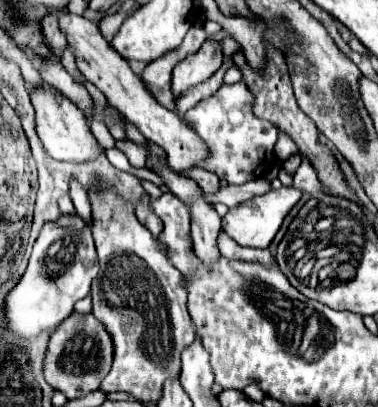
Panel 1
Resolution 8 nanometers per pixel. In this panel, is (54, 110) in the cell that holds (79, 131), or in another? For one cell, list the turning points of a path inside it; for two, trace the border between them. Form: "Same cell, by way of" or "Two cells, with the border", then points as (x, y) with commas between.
Same cell, by way of (78, 129)

